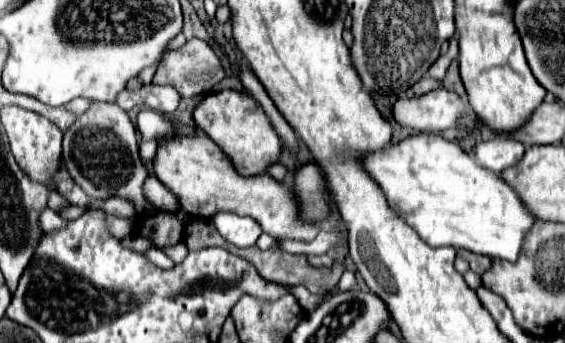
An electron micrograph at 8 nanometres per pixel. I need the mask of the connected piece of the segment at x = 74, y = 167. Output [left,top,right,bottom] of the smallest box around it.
[62,103,156,209]

